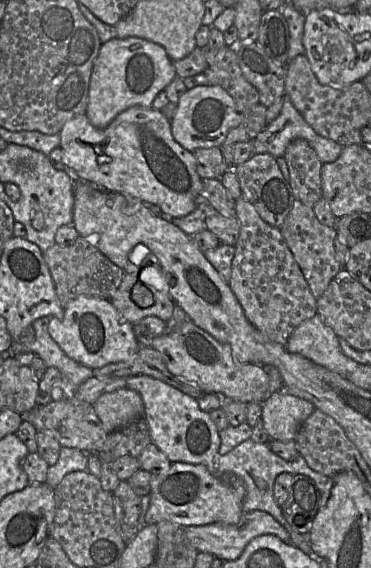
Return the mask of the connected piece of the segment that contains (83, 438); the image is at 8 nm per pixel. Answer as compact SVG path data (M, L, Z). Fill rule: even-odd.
M64 398L62 401L51 401L47 405L37 405L34 409L21 413L21 416L23 421L30 422L37 431L53 436L62 447L76 448L83 452L101 451L109 434L97 416L94 405L76 398Z

